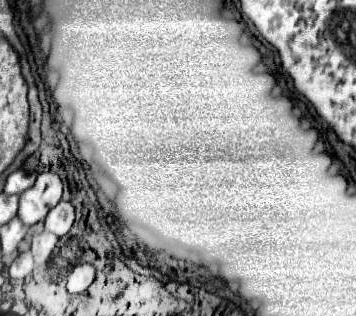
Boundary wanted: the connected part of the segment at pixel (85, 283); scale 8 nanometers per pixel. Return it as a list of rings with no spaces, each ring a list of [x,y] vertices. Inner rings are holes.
[[[79,264],[71,270],[67,278],[67,292],[69,294],[81,294],[85,292],[95,278],[95,268],[91,264]]]

